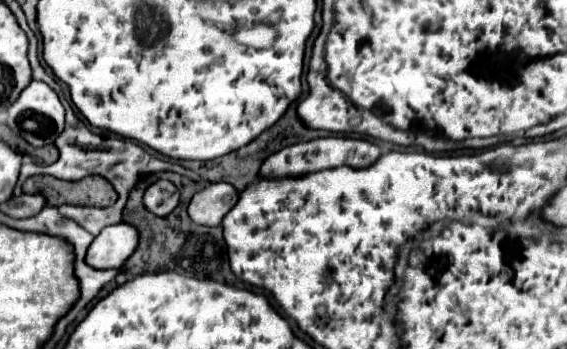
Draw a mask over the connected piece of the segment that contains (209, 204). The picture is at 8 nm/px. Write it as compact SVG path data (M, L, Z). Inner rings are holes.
M209 184L191 198L187 214L195 224L219 226L237 198L239 192L231 184Z

